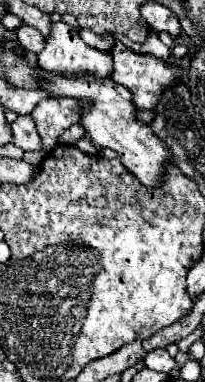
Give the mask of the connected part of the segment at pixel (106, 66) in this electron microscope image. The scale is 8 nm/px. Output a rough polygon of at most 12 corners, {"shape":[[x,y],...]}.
{"shape":[[54,23],[38,65],[54,75],[112,75],[112,55]]}

